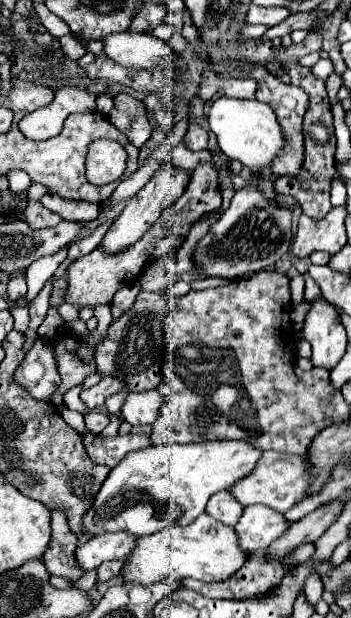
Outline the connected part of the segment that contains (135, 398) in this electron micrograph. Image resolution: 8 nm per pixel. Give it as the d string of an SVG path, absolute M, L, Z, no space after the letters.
M152 391L128 393L126 403L122 405L122 419L130 425L152 425L158 417L160 395Z

